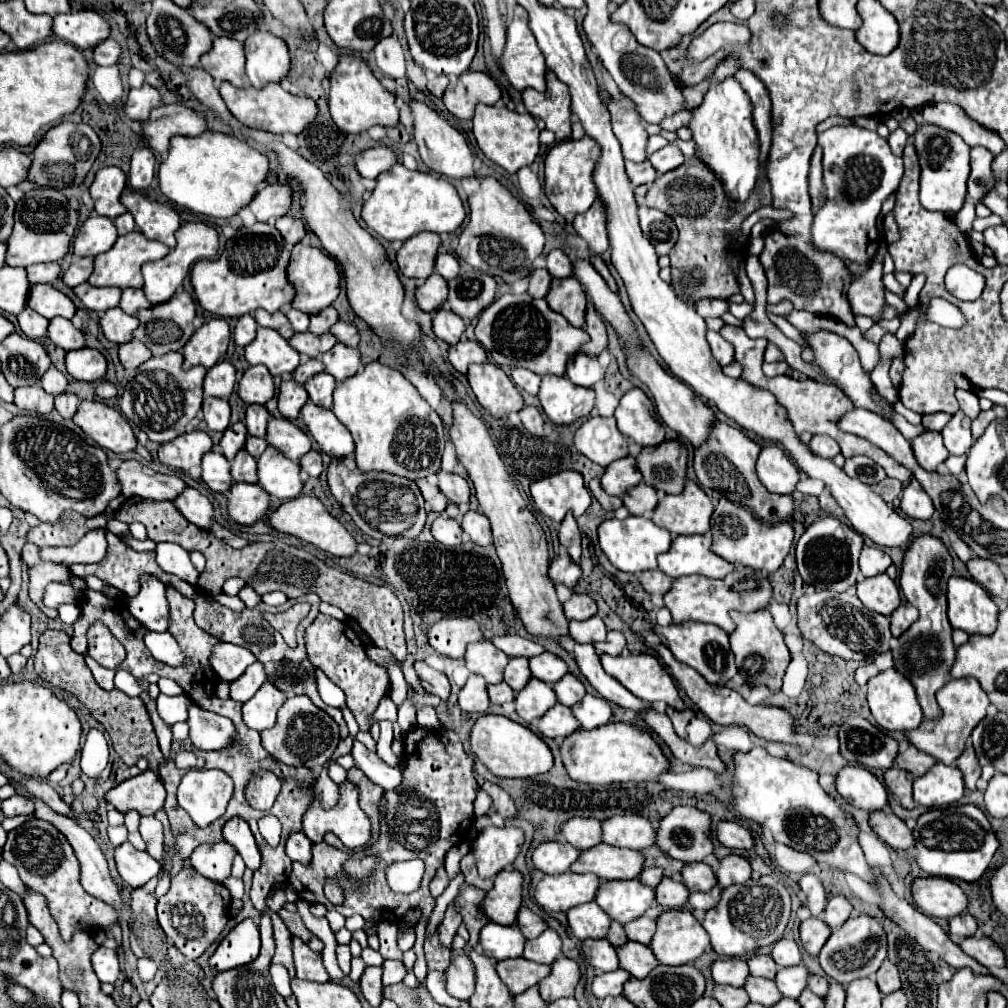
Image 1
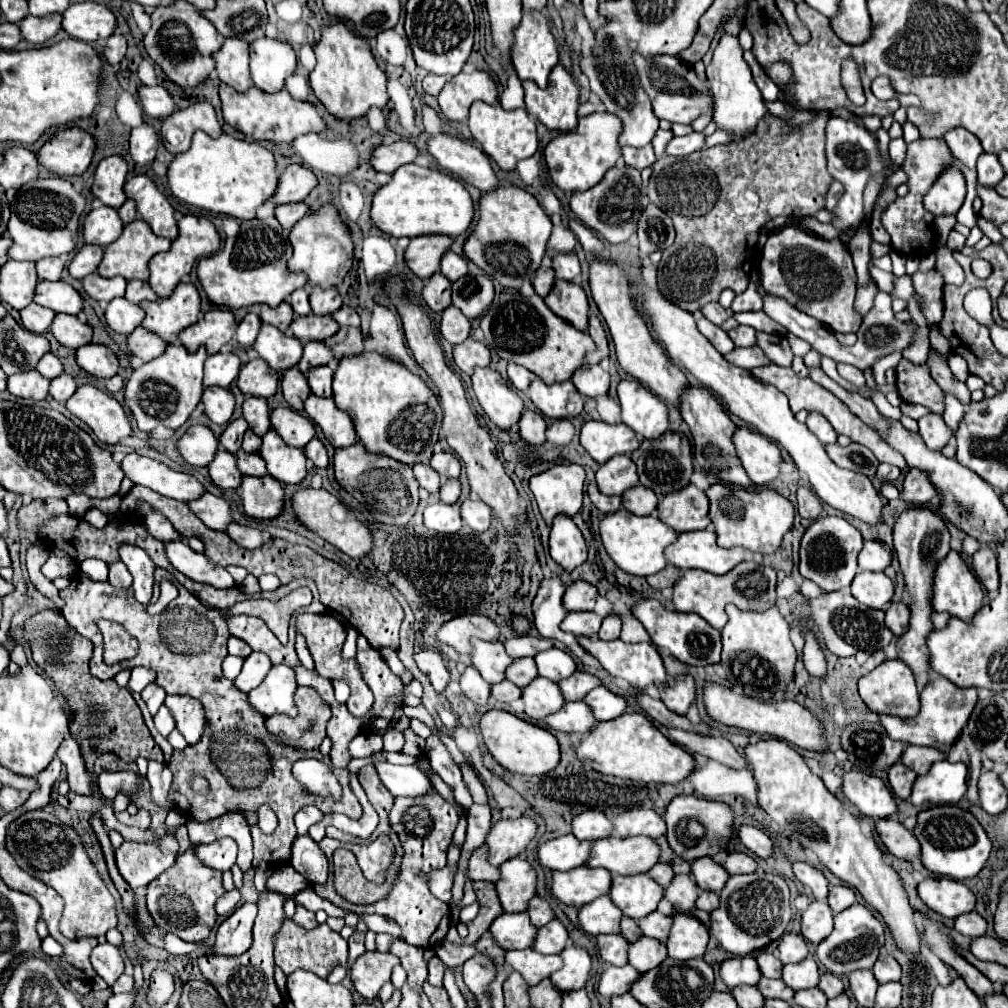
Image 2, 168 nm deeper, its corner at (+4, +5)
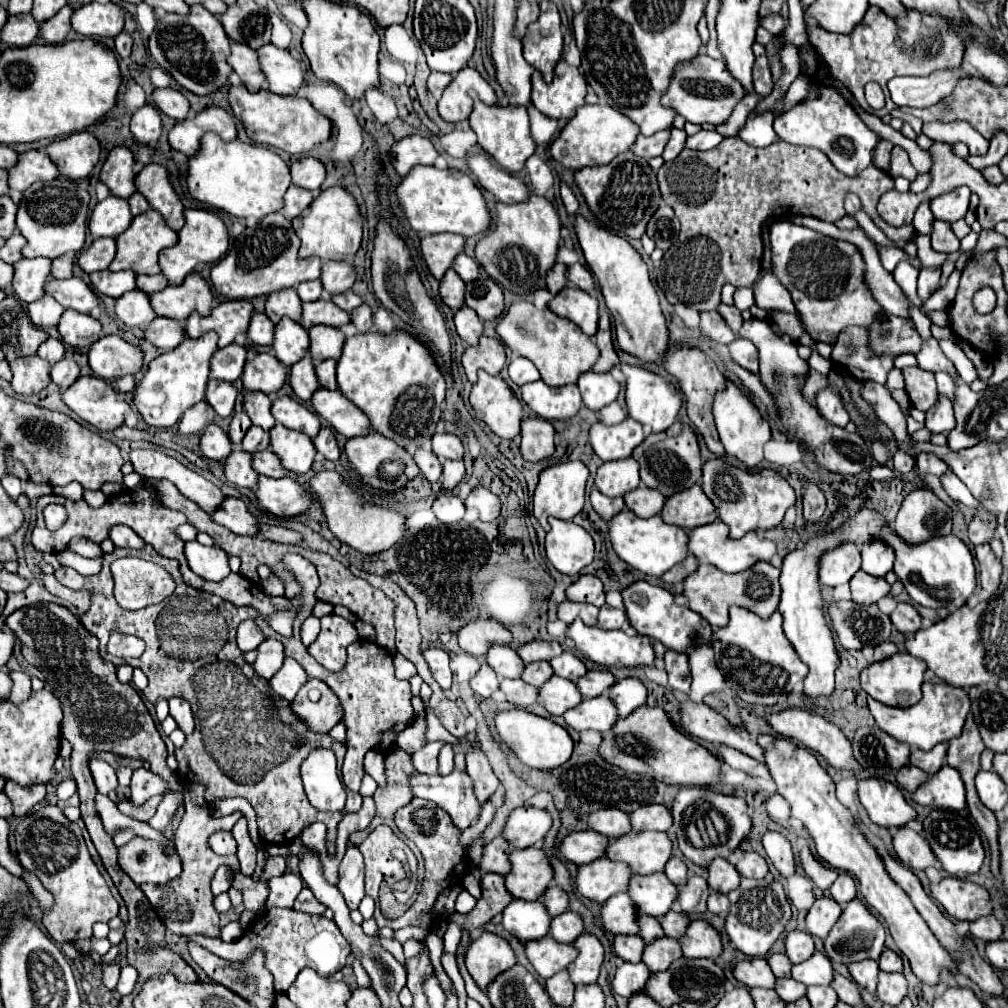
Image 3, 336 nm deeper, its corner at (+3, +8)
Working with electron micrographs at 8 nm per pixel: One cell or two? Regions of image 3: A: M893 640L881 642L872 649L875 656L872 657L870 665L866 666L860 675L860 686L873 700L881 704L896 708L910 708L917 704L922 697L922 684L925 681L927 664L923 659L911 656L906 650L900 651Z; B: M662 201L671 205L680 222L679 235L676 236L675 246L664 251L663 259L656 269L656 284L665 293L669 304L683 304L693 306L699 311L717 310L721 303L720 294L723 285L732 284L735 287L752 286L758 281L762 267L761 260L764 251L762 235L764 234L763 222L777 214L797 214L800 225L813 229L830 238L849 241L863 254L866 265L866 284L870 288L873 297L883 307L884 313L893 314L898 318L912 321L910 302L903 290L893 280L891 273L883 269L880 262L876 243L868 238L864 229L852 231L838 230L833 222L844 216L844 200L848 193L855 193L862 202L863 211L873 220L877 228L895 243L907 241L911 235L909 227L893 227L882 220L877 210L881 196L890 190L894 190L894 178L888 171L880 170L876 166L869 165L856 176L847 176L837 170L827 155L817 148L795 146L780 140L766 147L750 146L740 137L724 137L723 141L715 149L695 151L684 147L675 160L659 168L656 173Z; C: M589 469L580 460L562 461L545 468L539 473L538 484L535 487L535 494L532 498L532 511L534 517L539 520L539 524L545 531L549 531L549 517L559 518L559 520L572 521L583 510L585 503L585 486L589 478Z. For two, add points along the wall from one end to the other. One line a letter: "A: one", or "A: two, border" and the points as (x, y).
A: two, border (899, 651), (884, 659), (872, 660)
B: two, border (798, 216), (813, 216), (831, 223)
C: one

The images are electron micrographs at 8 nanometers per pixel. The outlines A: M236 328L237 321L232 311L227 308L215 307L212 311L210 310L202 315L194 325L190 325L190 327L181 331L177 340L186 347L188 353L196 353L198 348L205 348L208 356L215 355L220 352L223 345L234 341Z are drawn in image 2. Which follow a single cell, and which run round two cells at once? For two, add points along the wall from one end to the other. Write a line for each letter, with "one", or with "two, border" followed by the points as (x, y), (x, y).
A: one

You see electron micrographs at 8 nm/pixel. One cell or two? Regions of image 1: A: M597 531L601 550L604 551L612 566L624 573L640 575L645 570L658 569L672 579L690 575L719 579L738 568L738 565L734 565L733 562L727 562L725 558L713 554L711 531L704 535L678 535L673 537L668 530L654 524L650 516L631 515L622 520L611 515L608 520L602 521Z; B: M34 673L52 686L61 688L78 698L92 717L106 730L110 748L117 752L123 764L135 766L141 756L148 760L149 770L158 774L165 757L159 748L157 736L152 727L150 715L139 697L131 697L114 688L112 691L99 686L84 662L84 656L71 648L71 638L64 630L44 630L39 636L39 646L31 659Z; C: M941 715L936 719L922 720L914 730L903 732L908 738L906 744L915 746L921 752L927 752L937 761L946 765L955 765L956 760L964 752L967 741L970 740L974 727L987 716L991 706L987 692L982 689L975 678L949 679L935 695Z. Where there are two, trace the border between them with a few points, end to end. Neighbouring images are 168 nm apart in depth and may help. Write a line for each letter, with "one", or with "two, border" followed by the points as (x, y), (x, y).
A: two, border (673, 537), (669, 547), (656, 558), (657, 568)
B: one
C: one

